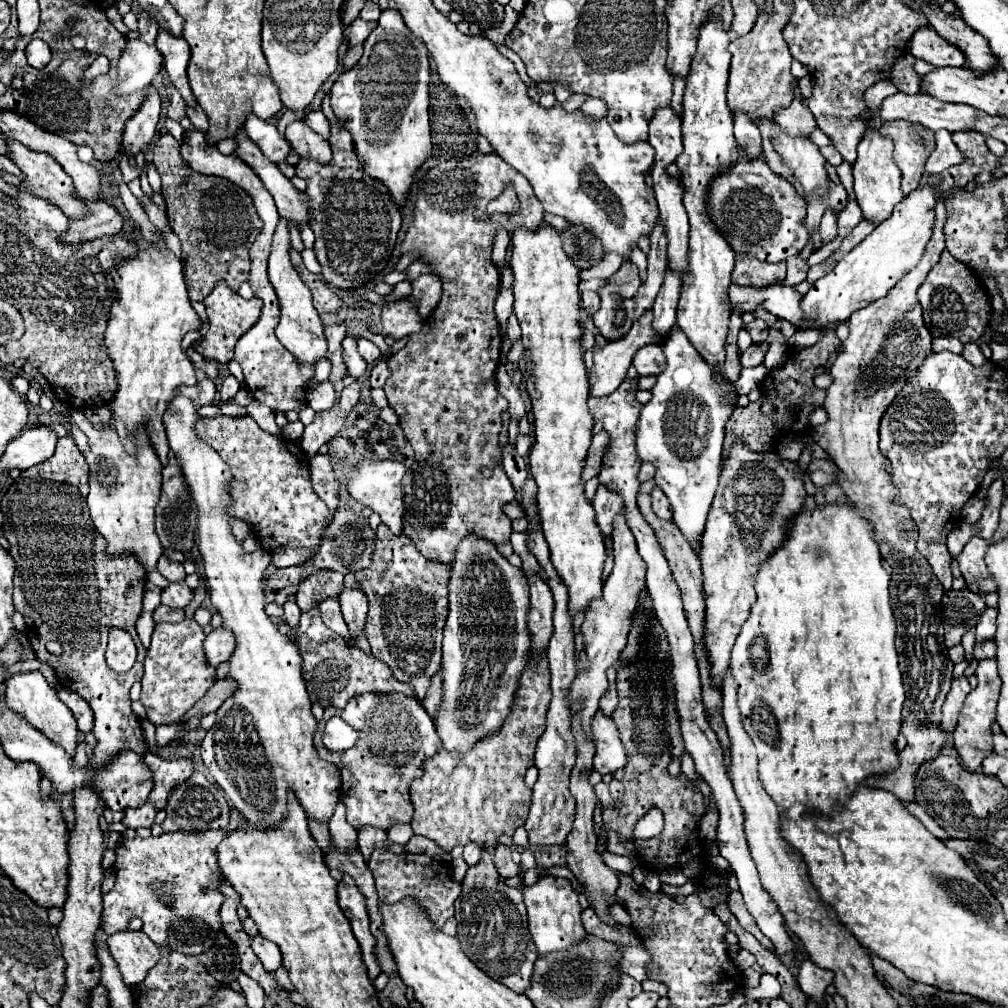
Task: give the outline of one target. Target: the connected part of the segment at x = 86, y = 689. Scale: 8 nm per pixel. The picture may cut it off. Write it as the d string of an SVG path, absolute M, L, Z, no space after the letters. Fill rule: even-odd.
M71 436L59 438L55 454L39 466L25 470L7 490L1 500L1 512L5 514L3 520L3 536L9 540L9 554L15 560L17 574L15 574L15 594L13 604L15 610L23 614L27 628L25 634L31 642L35 656L41 662L47 662L59 680L59 686L79 694L85 702L89 702L93 710L93 734L97 738L97 746L93 750L93 758L89 760L91 768L101 768L101 764L109 764L113 756L125 750L133 750L137 754L147 752L147 744L143 738L141 720L131 710L129 688L141 680L143 676L143 660L147 650L141 646L139 636L135 632L135 620L141 614L141 600L145 592L145 570L133 556L119 556L109 558L105 554L105 540L93 528L89 510L87 510L87 462L83 454L77 450ZM117 626L127 630L137 642L137 662L125 674L113 672L105 662L105 648L107 648L107 634ZM47 640L55 640L63 646L61 656L51 656L45 648Z

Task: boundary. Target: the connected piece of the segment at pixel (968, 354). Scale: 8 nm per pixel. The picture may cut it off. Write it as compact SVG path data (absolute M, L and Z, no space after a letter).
M975 342L965 344L965 348L963 348L961 356L963 356L967 362L971 362L973 366L981 366L981 364L985 364L985 362L987 362L987 358L981 354L981 350L979 350L979 346L977 346Z

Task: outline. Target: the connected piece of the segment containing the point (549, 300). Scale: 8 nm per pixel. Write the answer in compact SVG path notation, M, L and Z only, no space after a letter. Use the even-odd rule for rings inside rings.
M539 224L537 230L525 230L519 228L511 238L511 270L515 274L513 292L515 292L515 304L513 314L519 320L519 326L523 330L523 346L525 346L525 366L527 366L527 392L533 404L533 418L535 418L535 444L529 454L529 470L535 478L539 492L537 492L537 504L541 512L541 526L545 540L551 550L551 560L563 582L569 590L569 612L575 616L579 610L587 608L591 600L601 596L601 572L605 564L605 546L603 546L603 534L595 522L595 510L591 502L585 498L585 484L581 480L581 472L585 468L585 456L591 446L591 428L593 428L593 416L587 408L589 400L589 382L587 382L587 368L583 362L583 346L581 336L583 328L579 326L579 270L573 266L569 256L561 248L561 234L551 228L549 224Z

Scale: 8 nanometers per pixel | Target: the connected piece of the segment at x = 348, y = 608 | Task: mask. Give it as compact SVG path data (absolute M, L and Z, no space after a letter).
M343 590L339 596L339 604L341 604L341 612L343 618L349 626L351 638L355 642L359 642L365 636L365 620L367 620L367 598L363 594L363 590Z

